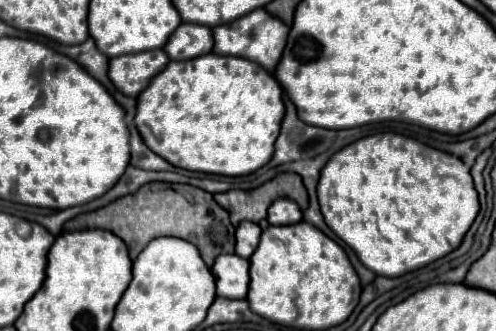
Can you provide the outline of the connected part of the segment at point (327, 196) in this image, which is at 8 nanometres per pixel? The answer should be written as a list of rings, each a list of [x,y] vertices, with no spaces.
[[[397,133],[371,135],[337,151],[321,171],[317,195],[329,229],[355,251],[369,271],[383,277],[401,277],[451,253],[479,213],[469,167],[459,157]]]

